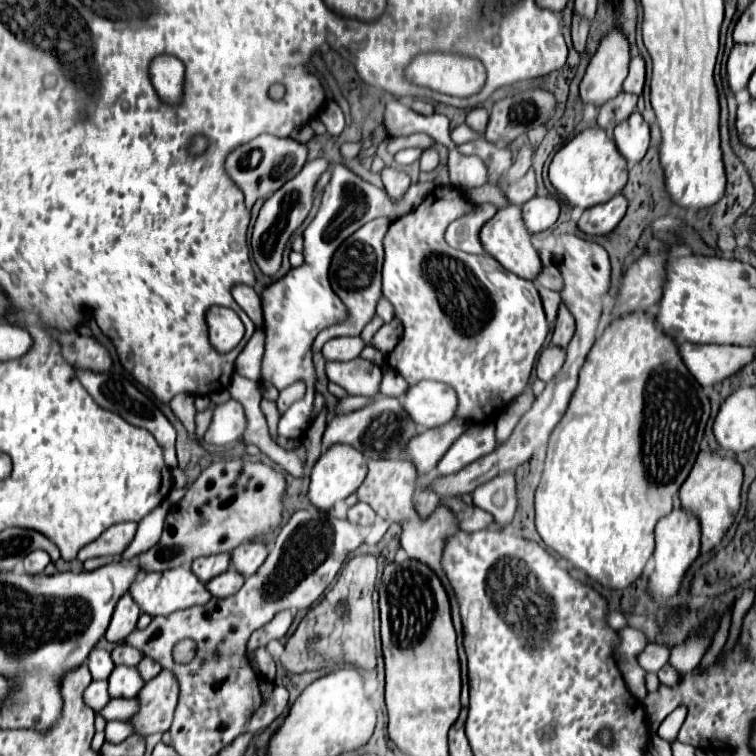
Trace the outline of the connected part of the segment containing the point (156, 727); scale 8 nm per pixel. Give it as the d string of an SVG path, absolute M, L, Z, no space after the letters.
M161 670L155 680L149 680L139 692L141 710L131 718L137 734L149 736L157 732L167 732L179 700L179 682L171 670Z

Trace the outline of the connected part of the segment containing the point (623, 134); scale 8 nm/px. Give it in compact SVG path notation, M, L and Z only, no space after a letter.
M639 112L631 114L623 126L615 128L615 144L619 154L627 160L629 168L645 156L649 146L649 124Z

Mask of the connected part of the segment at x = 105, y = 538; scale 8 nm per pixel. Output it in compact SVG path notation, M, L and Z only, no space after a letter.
M135 522L113 524L97 540L93 540L85 548L81 548L77 560L85 562L85 560L97 558L97 556L119 556L125 550L125 546L133 540L135 530L137 530Z

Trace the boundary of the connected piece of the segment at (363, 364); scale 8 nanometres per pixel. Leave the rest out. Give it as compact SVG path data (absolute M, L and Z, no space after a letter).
M355 358L349 362L327 362L327 378L343 386L351 396L365 396L375 400L379 396L381 368L375 362Z

